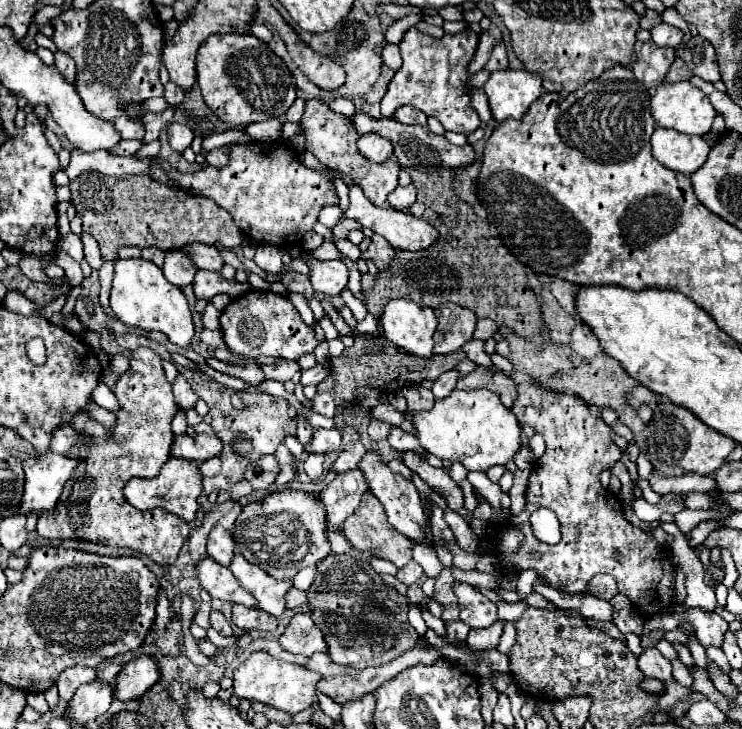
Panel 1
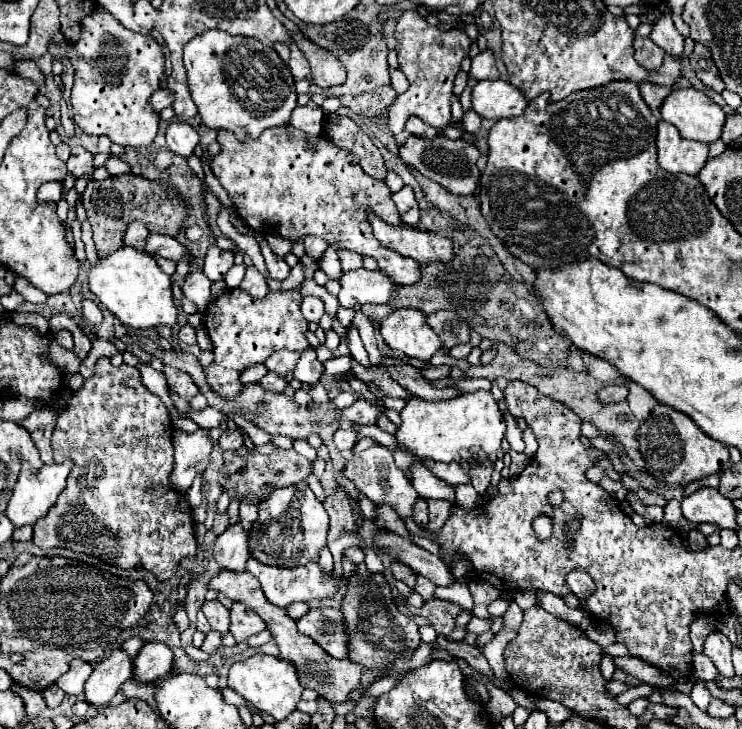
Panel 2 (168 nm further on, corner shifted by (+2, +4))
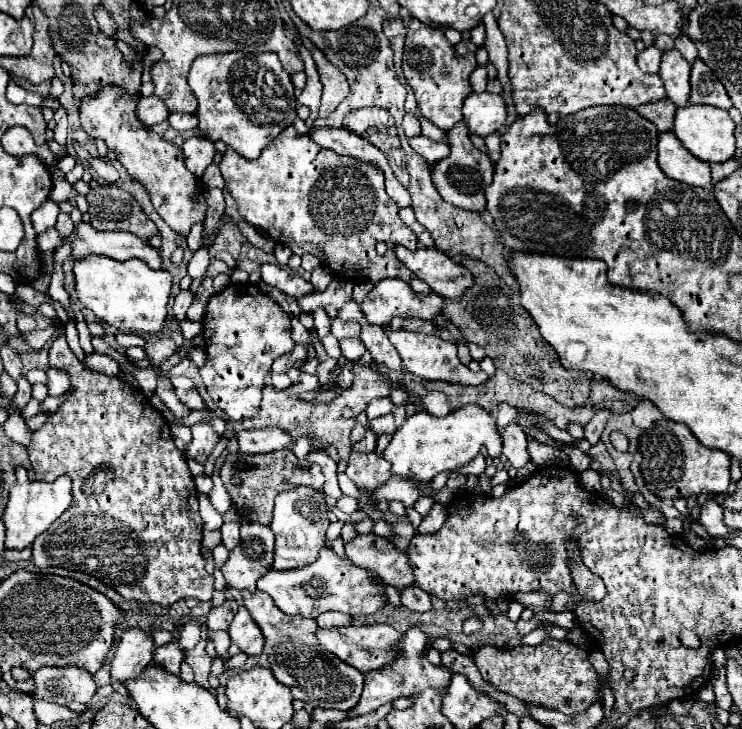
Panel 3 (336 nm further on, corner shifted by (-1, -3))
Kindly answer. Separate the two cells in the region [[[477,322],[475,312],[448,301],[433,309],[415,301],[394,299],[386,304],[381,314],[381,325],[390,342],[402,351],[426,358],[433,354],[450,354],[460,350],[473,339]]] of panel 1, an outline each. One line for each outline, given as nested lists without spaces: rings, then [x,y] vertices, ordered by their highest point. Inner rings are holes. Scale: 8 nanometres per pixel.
[[[394,299],[381,314],[385,336],[402,351],[421,357],[433,356],[438,318],[430,306]]]
[[[445,301],[434,309],[438,324],[434,334],[433,354],[450,354],[473,339],[478,317],[460,304]]]

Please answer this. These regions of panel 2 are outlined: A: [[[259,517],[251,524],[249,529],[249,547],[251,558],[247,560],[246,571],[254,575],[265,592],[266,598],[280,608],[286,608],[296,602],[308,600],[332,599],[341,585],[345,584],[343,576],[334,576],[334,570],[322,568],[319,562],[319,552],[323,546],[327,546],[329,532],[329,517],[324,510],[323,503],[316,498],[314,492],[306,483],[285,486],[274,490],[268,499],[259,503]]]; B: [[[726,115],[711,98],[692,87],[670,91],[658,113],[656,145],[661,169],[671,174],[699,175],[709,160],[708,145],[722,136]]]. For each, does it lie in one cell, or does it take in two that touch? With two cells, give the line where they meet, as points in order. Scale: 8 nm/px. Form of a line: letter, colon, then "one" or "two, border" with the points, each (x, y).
A: two, border (251, 557), (263, 563), (285, 567), (293, 567), (313, 559), (318, 560)
B: two, border (659, 118), (669, 122), (683, 138), (707, 145)

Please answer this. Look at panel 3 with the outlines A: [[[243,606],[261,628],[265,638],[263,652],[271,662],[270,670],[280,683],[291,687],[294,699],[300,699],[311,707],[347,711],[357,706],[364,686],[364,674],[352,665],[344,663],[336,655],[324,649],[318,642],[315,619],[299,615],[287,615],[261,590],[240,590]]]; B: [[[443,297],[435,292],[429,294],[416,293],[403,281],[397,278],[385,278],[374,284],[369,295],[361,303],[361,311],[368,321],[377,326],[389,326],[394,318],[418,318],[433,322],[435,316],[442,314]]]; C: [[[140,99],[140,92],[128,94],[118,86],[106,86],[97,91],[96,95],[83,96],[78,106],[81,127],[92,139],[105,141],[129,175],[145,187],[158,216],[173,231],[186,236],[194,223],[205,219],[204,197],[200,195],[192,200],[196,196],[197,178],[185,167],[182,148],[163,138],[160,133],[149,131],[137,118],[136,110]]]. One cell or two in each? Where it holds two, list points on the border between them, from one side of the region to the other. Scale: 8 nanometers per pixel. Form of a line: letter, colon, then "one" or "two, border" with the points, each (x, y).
A: one
B: one
C: one

